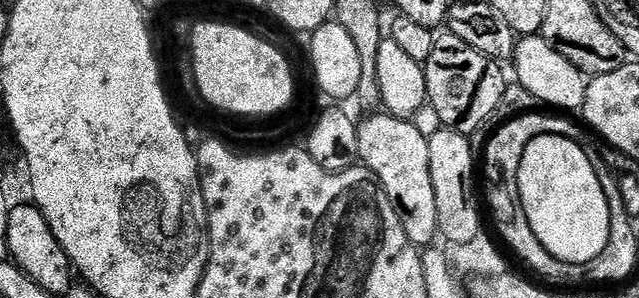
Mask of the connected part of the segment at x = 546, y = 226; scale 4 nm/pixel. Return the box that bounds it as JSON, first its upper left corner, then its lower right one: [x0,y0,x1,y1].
[519,134,609,264]

